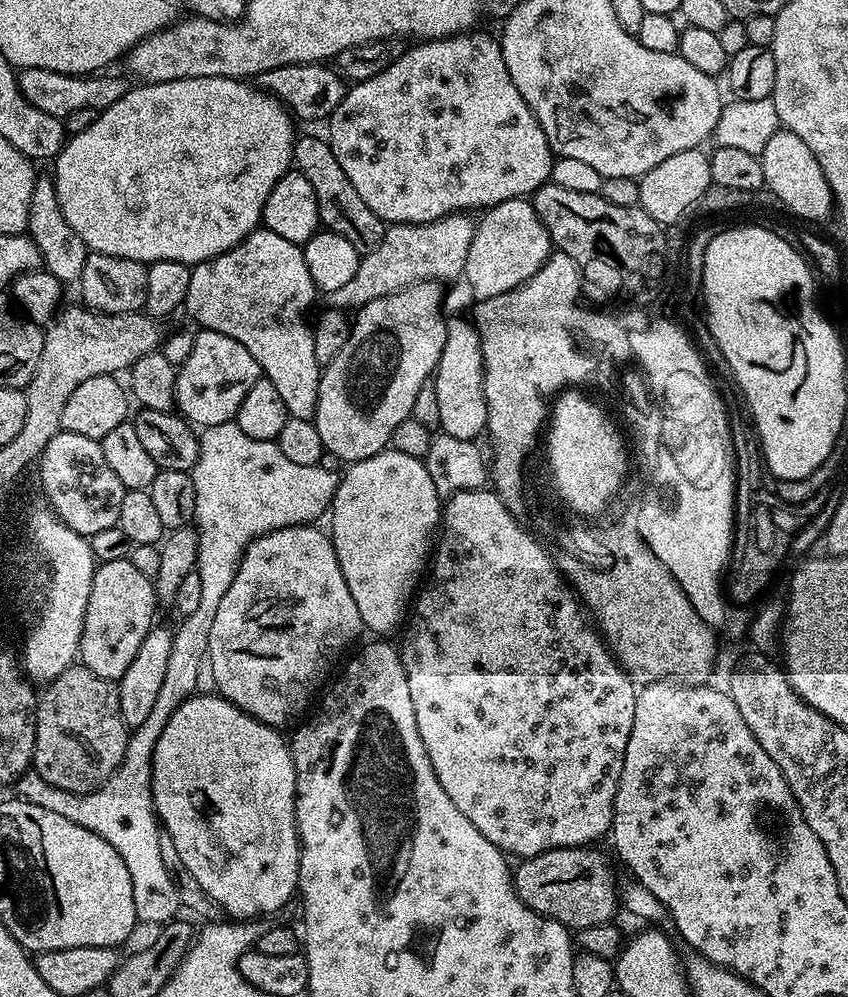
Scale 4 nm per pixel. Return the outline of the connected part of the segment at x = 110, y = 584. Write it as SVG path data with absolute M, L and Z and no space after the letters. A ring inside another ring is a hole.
M131 558L100 564L92 579L90 598L86 602L86 614L80 635L79 663L102 678L119 681L120 676L126 674L126 666L134 662L134 654L138 654L138 646L142 646L142 638L146 638L148 631L154 627L155 620L152 619L156 616L156 608L158 609L158 601L153 577L136 569Z

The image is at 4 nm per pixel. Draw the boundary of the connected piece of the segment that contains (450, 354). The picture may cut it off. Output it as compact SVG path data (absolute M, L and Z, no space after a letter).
M467 319L448 320L446 346L430 383L438 397L439 431L453 438L475 441L488 426L486 398L484 397L484 359L475 327Z

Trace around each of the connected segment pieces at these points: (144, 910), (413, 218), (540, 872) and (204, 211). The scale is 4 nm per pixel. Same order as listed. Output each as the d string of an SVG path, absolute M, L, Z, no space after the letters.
M235 422L227 424L219 424L218 426L210 426L203 429L199 433L200 437L200 453L196 459L196 465L191 470L191 478L194 482L194 506L196 507L196 515L194 517L194 527L198 534L198 556L196 558L196 573L198 574L199 581L202 582L202 595L198 602L197 608L194 609L194 614L183 617L179 622L180 625L175 625L172 634L172 645L170 646L170 662L166 665L166 674L162 681L162 687L158 693L158 699L154 701L154 706L150 710L150 715L142 721L142 726L131 729L128 745L126 746L126 754L122 758L122 762L114 770L112 777L106 782L102 782L92 792L71 792L70 790L62 790L58 786L54 786L50 782L46 782L46 778L42 778L42 774L38 774L35 770L23 772L17 778L14 791L19 799L26 802L33 803L34 806L43 806L46 810L51 810L54 814L59 814L61 818L70 818L70 822L78 822L78 826L86 826L86 830L94 830L94 834L98 834L102 838L106 838L106 842L110 842L110 846L114 846L114 850L118 850L122 862L126 862L126 870L130 870L130 886L134 886L134 914L137 921L141 925L156 924L155 926L163 926L175 919L181 911L180 899L176 893L174 882L170 878L170 873L166 870L166 861L162 858L162 850L158 843L158 834L160 833L160 824L156 814L156 807L152 801L152 759L154 758L154 746L158 746L158 738L162 738L162 730L166 730L166 726L170 722L170 718L174 714L174 710L182 704L184 700L189 700L190 697L197 691L196 688L200 684L200 671L205 671L206 657L208 655L208 647L210 646L210 630L214 627L214 614L218 614L218 606L222 602L222 597L226 594L226 590L230 590L230 582L234 582L234 574L238 570L240 560L244 557L244 551L248 548L248 543L251 540L258 539L259 536L266 535L267 532L273 532L279 528L289 528L295 524L312 524L320 515L327 513L332 507L332 499L336 493L336 488L340 484L340 476L330 470L324 470L315 464L314 466L298 466L298 462L290 462L290 458L286 458L286 454L282 454L282 450L276 445L275 440L259 440L258 438L250 438L250 434L242 434L242 430Z
M469 30L459 36L443 36L440 40L413 43L413 48L409 52L408 49L401 51L400 57L386 66L382 74L374 74L374 78L366 78L366 82L361 84L352 84L345 91L340 105L327 117L326 139L332 147L334 158L338 158L338 166L342 166L342 171L346 173L346 178L350 178L354 190L358 190L362 202L366 202L366 206L370 206L370 210L374 210L376 217L383 220L385 225L425 224L450 216L453 212L467 213L472 210L468 208L487 210L507 200L531 197L543 184L549 183L554 159L550 142L530 106L522 98L522 94L518 94L518 86L514 86L510 70L506 70L506 58L502 58L499 39L480 31Z
M592 846L551 848L515 865L512 881L518 898L538 914L557 920L569 930L607 924L618 912L618 884L612 868Z
M195 76L157 84L144 82L139 86L129 87L128 93L118 98L114 106L103 109L92 125L81 133L74 133L65 139L64 148L54 159L58 206L62 206L66 222L74 226L74 234L82 238L82 242L89 250L110 254L114 258L130 258L134 262L142 262L145 266L159 260L195 266L238 246L251 232L261 227L266 198L270 198L270 190L274 190L276 183L293 167L292 151L298 139L298 132L292 129L292 124L294 125L292 113L276 97L269 96L259 87L251 88L248 84L251 83L235 76Z

